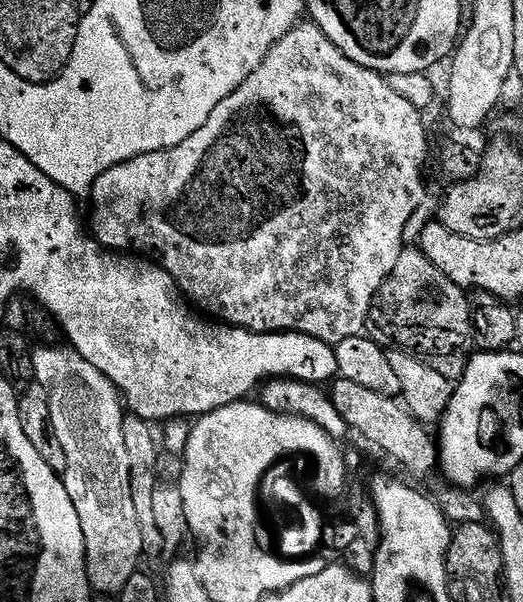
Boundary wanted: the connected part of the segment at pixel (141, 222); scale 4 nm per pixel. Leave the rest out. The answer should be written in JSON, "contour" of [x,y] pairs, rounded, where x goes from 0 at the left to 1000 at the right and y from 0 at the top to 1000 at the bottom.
{"contour":[[[577,33],[526,71],[518,86],[511,86],[503,106],[495,106],[495,113],[488,113],[488,120],[480,120],[480,126],[472,126],[472,133],[465,133],[465,140],[457,140],[457,146],[449,146],[449,153],[442,153],[442,159],[403,186],[403,193],[396,193],[396,206],[388,206],[373,226],[358,226],[350,239],[325,249],[268,256],[249,269],[220,272],[220,279],[197,286],[197,292],[182,299],[174,317],[174,387],[203,415],[252,419],[298,435],[338,467],[346,487],[379,517],[417,537],[455,542],[489,555],[593,555],[631,571],[696,556],[713,493],[740,458],[748,458],[755,432],[763,432],[769,415],[776,414],[774,380],[797,341],[813,329],[820,223],[805,196],[811,196],[807,184],[797,183],[793,173],[771,166],[771,159],[761,159],[748,148],[738,125],[679,106],[679,100],[656,93],[656,86],[625,66],[597,33]]]}

